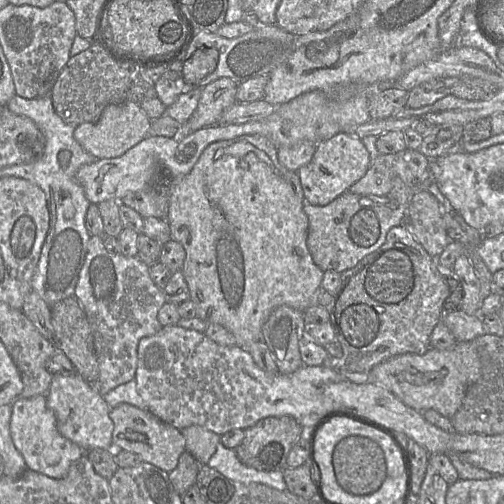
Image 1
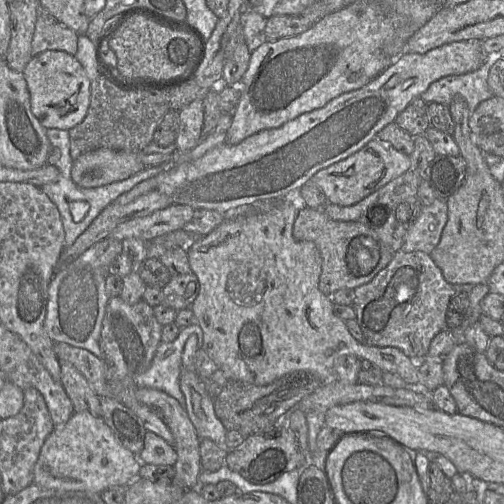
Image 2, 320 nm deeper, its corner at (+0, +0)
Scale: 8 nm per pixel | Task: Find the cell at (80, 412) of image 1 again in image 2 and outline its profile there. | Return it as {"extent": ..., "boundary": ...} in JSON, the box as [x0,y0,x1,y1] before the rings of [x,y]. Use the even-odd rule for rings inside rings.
{"extent":[33,411,146,494],"boundary":[[[87,411],[74,412],[65,424],[55,427],[46,438],[34,467],[33,483],[44,489],[101,494],[114,486],[129,485],[139,477],[139,470],[143,464],[146,463],[139,455],[135,455],[120,443],[102,417],[94,416]]]}

